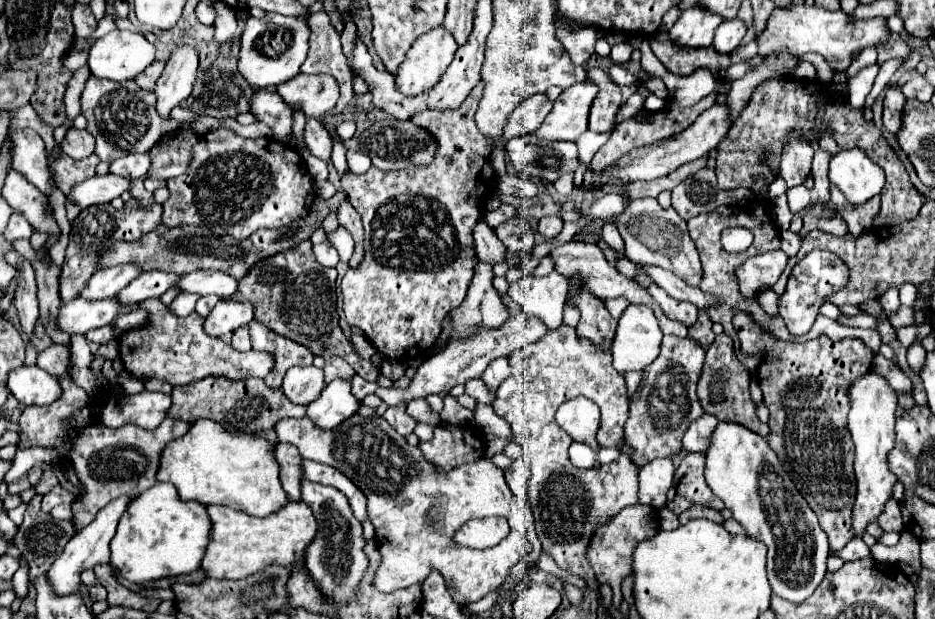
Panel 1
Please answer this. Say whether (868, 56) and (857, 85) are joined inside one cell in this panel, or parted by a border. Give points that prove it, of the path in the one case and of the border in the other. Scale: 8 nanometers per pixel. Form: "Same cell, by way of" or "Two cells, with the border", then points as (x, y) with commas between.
Two cells, with the border (847, 77), (853, 76), (854, 74), (856, 74), (856, 72), (859, 72), (862, 68), (865, 68), (866, 66), (877, 64)

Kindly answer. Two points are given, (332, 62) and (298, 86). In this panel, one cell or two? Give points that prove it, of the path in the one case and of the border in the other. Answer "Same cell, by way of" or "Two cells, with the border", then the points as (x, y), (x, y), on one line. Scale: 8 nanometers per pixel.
Two cells, with the border (300, 73), (307, 75), (323, 74), (327, 75), (327, 77), (332, 77), (334, 78), (335, 83), (337, 83), (338, 85), (339, 92)

